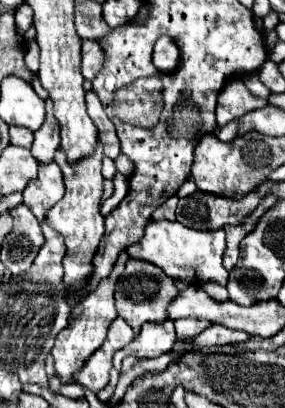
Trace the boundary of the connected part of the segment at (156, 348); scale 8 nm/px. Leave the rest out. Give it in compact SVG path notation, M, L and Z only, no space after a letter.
M166 320L162 324L144 324L140 334L121 350L114 353L113 367L116 370L121 369L122 361L127 356L138 358L156 358L172 350L176 342L176 332L174 332L174 322Z

